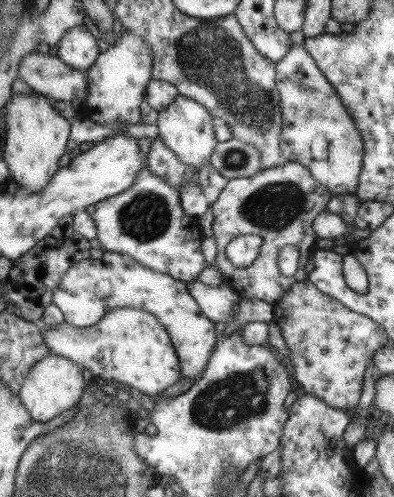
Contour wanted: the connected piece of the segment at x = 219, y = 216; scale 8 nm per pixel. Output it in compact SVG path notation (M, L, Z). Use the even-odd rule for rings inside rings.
M288 161L260 170L247 178L228 179L211 206L212 238L216 241L215 265L225 277L233 299L260 299L273 305L291 284L306 279L305 263L316 250L318 239L312 230L315 216L326 210L330 193L315 183L308 169ZM238 235L258 235L262 242L253 264L247 268L234 267L225 256L224 247ZM292 245L299 252L296 272L291 277L281 275L277 267L279 250Z

